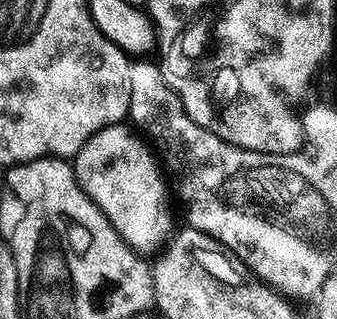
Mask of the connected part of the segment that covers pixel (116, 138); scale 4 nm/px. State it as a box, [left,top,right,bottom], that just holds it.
[74,123,174,253]

